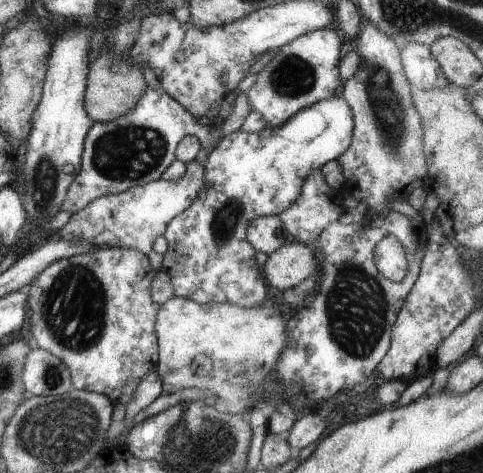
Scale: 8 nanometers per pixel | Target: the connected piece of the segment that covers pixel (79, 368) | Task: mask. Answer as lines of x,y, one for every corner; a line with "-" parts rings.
92,247
70,258
54,261
25,289
28,306
32,309
30,332
34,339
31,344
56,354
56,358
68,366
72,388
92,391
107,396
114,404
126,406
143,376
157,370
159,348
155,326
159,305
152,300
150,292
156,273
148,255
122,247

